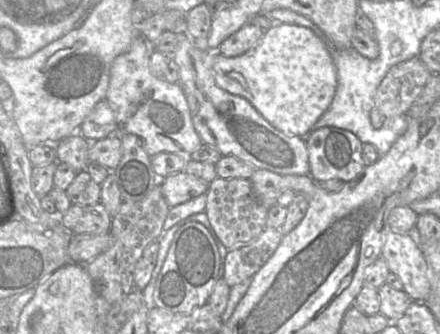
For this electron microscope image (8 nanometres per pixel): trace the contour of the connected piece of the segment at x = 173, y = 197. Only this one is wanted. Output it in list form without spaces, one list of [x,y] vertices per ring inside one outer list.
[[[184,171],[160,179],[163,196],[173,207],[206,193],[209,182]]]

